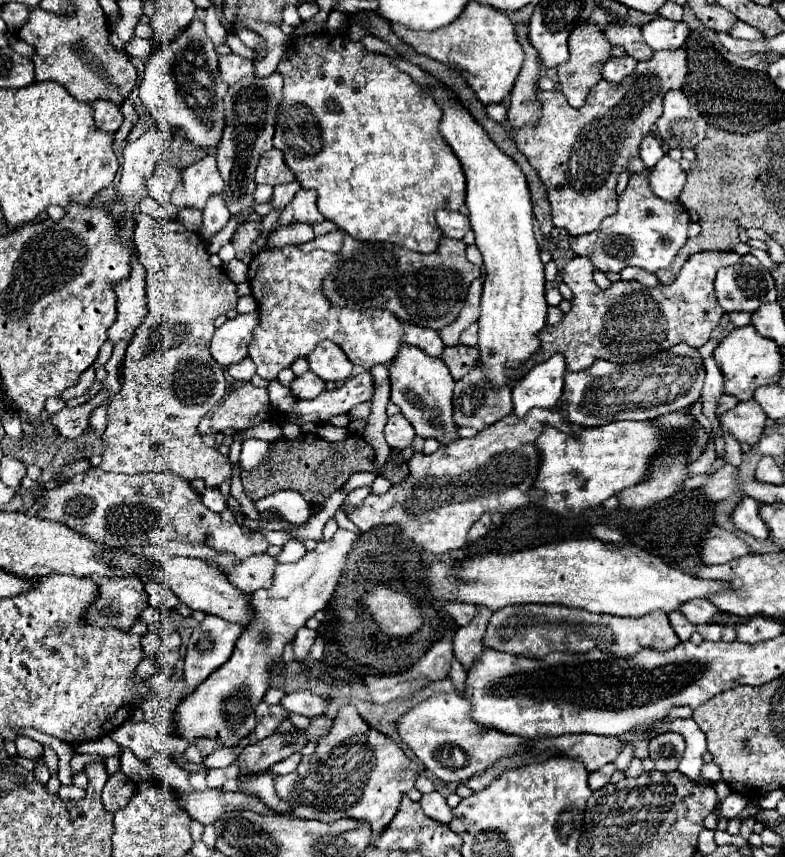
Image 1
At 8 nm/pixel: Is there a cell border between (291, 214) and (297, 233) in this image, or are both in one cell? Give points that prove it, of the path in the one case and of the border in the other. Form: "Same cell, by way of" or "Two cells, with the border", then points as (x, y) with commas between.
Two cells, with the border (269, 234), (270, 232), (274, 232), (276, 228), (280, 228), (280, 226), (288, 226), (288, 224), (308, 223), (312, 225)

